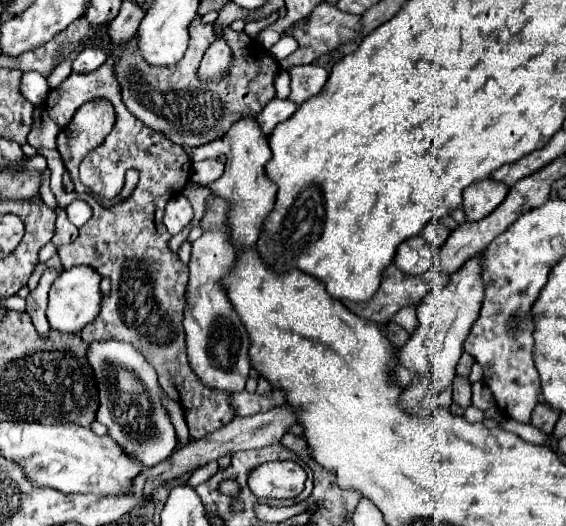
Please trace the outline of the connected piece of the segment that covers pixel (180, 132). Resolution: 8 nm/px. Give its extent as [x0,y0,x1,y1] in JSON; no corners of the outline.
[116,18,278,146]

